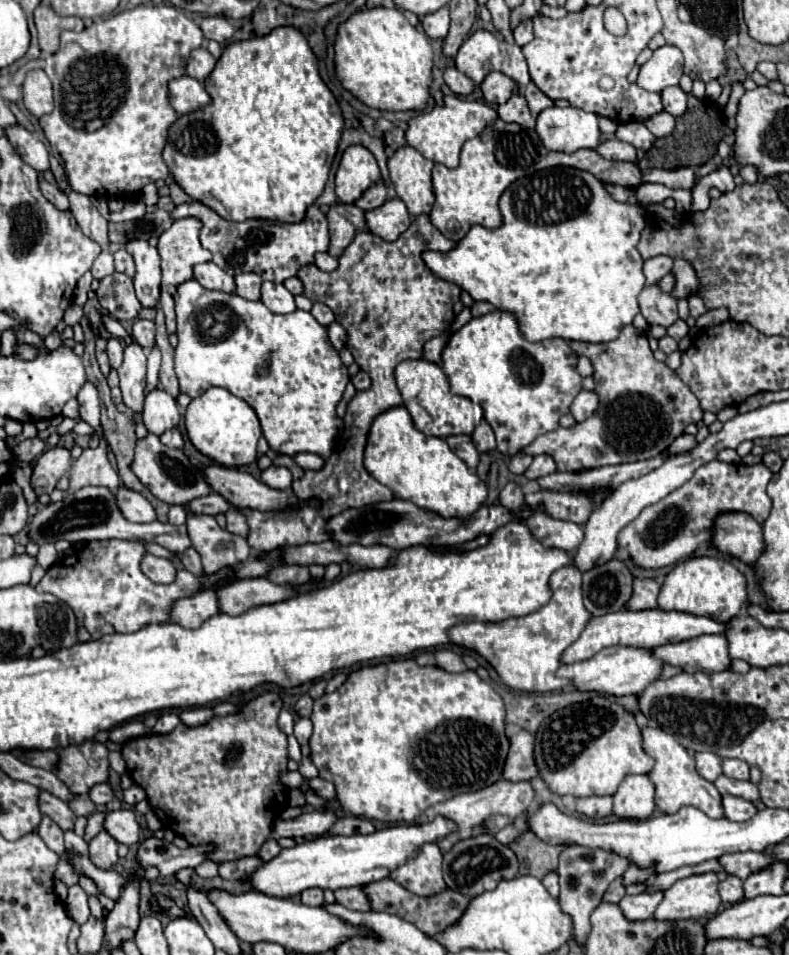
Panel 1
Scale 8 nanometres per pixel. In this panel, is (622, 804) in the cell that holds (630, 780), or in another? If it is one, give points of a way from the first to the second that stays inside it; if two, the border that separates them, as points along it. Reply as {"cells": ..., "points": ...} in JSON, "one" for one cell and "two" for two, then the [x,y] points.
{"cells":"one","points":[[617,803]]}

